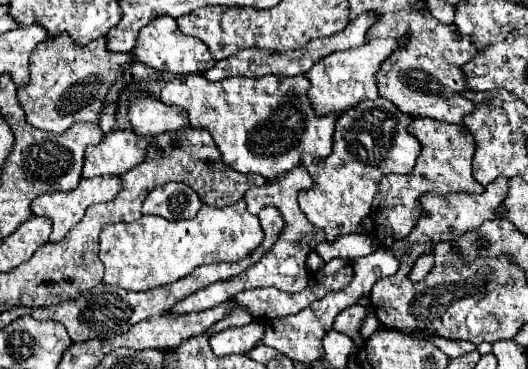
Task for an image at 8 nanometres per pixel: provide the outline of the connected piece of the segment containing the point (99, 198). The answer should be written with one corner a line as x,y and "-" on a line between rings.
100,175
96,179
82,179
80,185
68,193
64,191
56,191
56,193
48,193
48,195
40,195
36,197
36,201
32,203
32,211
36,215
46,215
52,219
54,229
50,233
50,241
60,241
82,217
84,211
94,205
94,203
104,203
104,201
112,201
120,191
120,177
116,175

